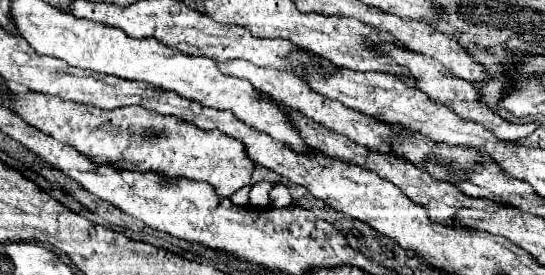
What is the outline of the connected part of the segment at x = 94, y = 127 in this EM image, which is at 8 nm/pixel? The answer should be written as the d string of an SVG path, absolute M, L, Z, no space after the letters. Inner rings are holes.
M27 91L23 119L57 141L71 145L95 165L113 165L115 169L135 173L161 173L161 177L187 177L191 181L205 181L213 185L215 193L221 197L229 197L237 189L249 185L253 171L253 163L247 157L243 143L233 141L221 131L201 131L177 117L165 117L135 105L103 111L93 105L65 103L57 97ZM75 133L83 133L83 139L89 137L87 145L85 141L83 145L75 145Z

